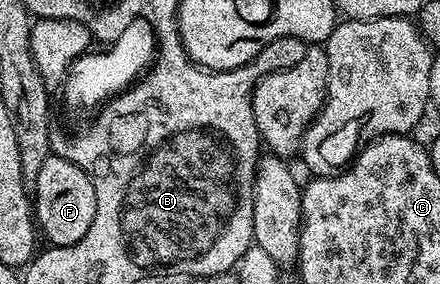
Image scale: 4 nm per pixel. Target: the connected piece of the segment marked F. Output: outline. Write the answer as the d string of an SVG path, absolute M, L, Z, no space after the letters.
M47 157L33 182L33 217L38 232L44 233L52 246L72 245L89 231L93 215L97 215L97 191L93 191L89 175L69 159Z

